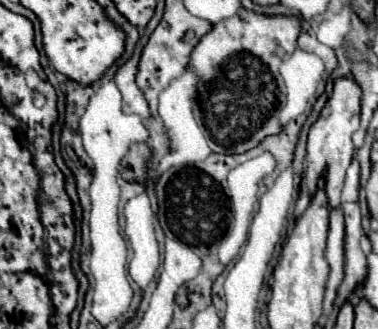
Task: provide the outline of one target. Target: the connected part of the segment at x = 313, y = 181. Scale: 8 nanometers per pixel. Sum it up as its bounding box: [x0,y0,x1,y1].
[304,78,360,208]

